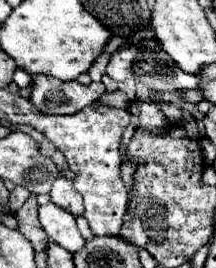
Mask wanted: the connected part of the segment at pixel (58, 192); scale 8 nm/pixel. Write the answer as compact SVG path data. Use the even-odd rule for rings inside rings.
M63 176L55 178L49 196L51 196L51 202L53 202L53 204L61 206L63 210L71 212L73 216L83 214L83 200L81 200L81 194L73 188L71 180L67 180L67 178L63 178Z

